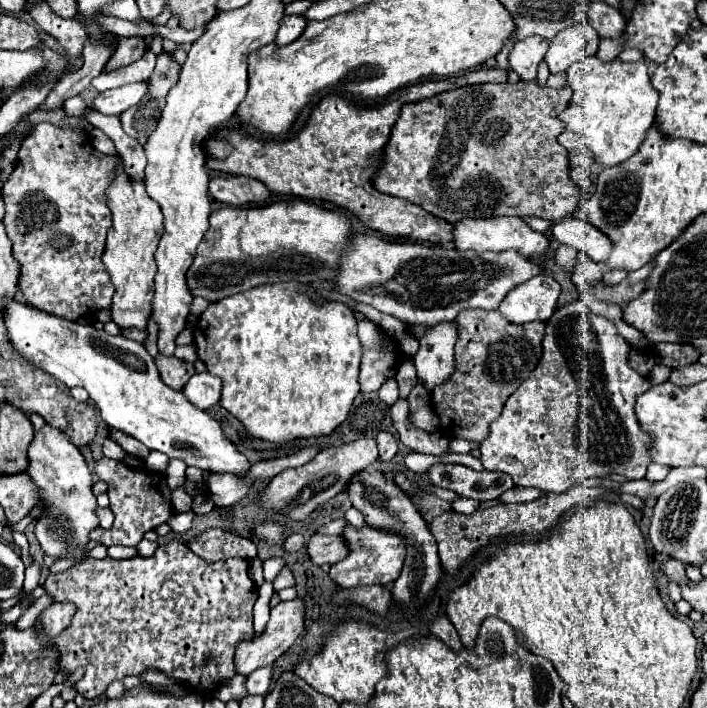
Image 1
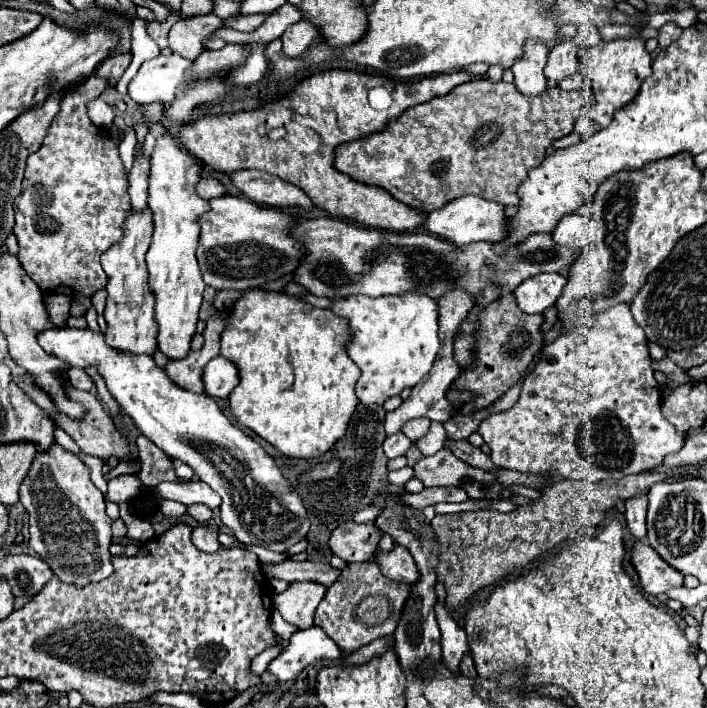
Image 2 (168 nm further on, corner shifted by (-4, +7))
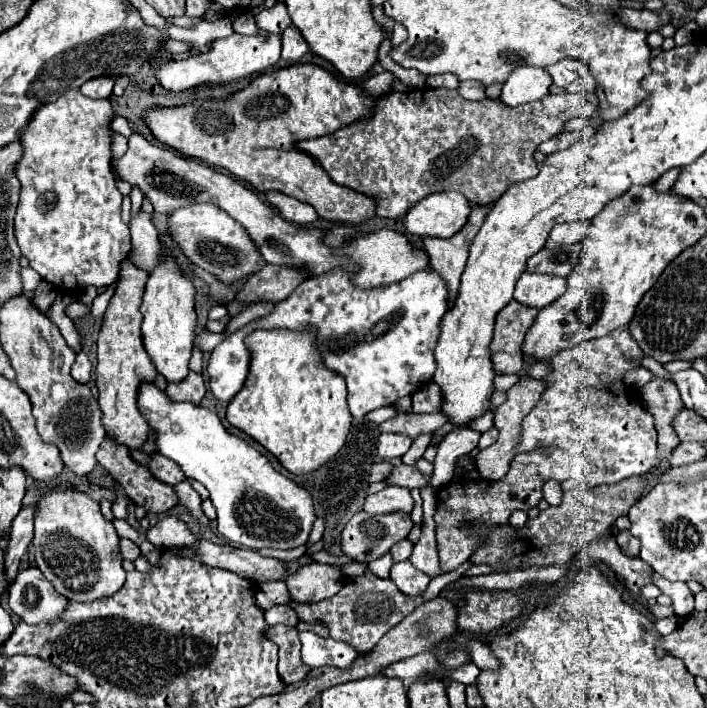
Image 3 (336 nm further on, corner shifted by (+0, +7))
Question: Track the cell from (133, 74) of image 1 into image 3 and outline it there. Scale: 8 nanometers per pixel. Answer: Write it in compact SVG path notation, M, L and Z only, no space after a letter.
M69 90L55 102L41 106L29 126L19 134L23 158L15 170L21 182L15 238L29 266L59 290L81 292L87 286L111 286L117 278L119 262L131 250L129 226L121 220L123 196L111 174L111 120L113 108L107 98L85 98L81 90Z

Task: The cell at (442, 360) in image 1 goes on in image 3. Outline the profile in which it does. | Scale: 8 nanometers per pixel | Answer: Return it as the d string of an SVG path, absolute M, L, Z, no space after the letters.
M481 206L473 208L473 214L467 222L467 226L457 232L455 236L441 240L441 238L427 238L425 240L425 250L431 260L431 268L445 280L449 288L449 298L447 298L447 308L453 308L453 302L459 292L459 280L465 270L465 262L469 256L469 246L479 232L485 214L489 212L491 206Z

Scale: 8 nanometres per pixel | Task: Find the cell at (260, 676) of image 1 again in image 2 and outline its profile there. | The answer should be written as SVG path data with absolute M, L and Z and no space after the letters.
M317 626L299 630L291 636L291 642L283 654L279 654L269 670L277 676L277 680L287 682L299 678L299 674L319 662L319 660L337 660L341 658L341 648Z

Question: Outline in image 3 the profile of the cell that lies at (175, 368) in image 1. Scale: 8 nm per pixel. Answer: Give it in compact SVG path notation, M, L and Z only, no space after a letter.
M189 372L187 378L183 382L169 382L165 392L177 400L189 400L189 402L201 402L201 398L205 396L205 384L203 384L203 376L197 372Z

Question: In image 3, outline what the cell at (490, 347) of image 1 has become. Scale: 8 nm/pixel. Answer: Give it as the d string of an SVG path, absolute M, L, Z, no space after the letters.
M511 300L495 318L491 360L495 374L517 374L523 370L523 338L537 318L537 308Z

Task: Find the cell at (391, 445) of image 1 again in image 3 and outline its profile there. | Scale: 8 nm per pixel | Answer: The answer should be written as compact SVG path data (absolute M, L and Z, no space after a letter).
M381 434L377 440L377 456L381 460L403 456L411 448L411 442L413 440L403 434Z

